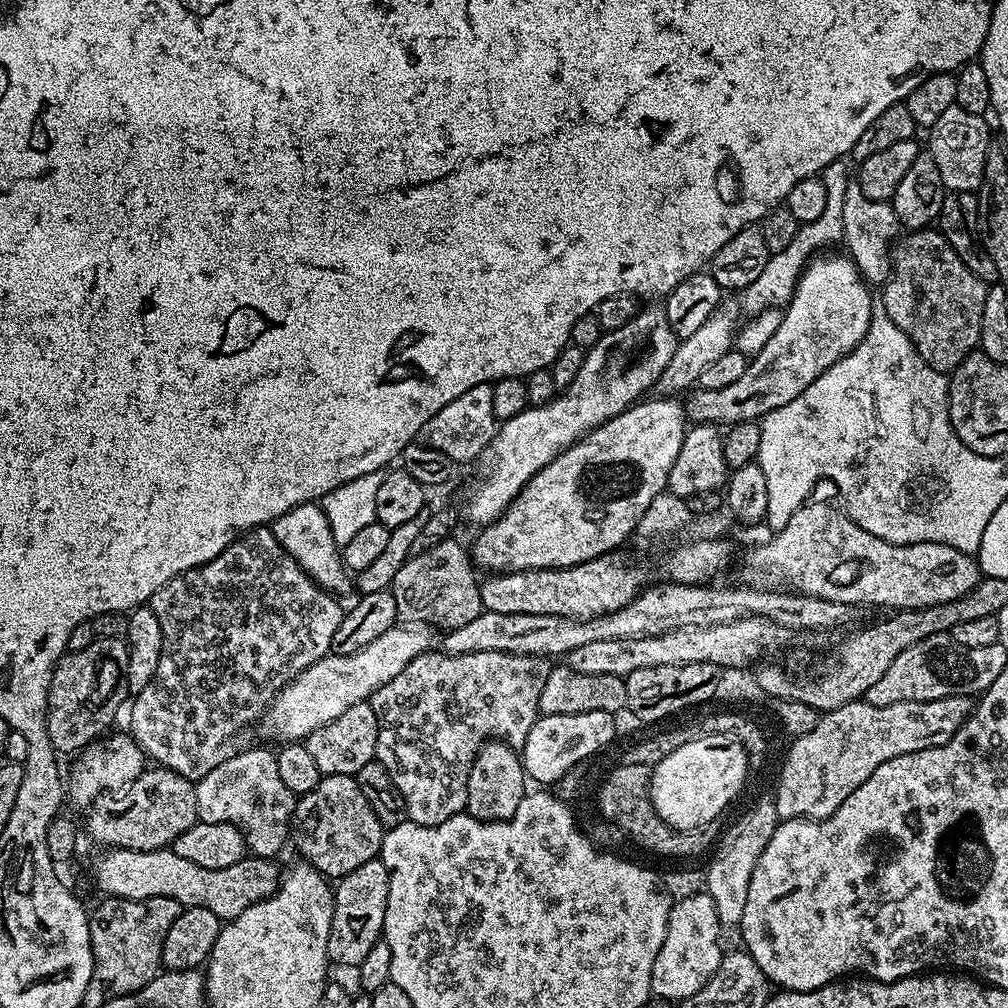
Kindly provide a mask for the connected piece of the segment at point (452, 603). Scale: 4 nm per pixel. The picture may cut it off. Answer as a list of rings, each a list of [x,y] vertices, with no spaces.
[[[452,539],[437,540],[425,552],[409,556],[398,574],[394,574],[390,591],[396,603],[397,617],[405,625],[427,624],[436,630],[451,630],[474,622],[474,618],[484,611],[478,572],[469,549]]]

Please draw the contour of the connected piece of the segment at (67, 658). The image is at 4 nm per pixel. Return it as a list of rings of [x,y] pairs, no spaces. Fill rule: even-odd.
[[[97,638],[86,650],[65,651],[61,656],[48,687],[48,737],[57,753],[79,753],[109,731],[112,719],[130,696],[127,665],[128,645],[114,638]]]

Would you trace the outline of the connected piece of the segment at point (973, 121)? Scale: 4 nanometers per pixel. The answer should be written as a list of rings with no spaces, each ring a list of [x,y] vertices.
[[[955,103],[927,129],[926,152],[934,158],[934,166],[938,166],[938,174],[942,174],[947,191],[979,193],[984,183],[984,167],[990,143],[986,121],[984,116],[970,114]]]

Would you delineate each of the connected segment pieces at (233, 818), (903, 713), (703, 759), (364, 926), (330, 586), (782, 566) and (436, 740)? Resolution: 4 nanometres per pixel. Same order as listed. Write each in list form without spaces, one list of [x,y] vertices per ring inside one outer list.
[[[248,748],[245,752],[233,751],[210,774],[196,785],[196,814],[203,822],[234,824],[244,833],[248,852],[252,856],[279,857],[284,843],[290,840],[292,812],[298,796],[286,788],[278,774],[276,752],[268,748]]]
[[[943,696],[926,702],[894,702],[894,706],[877,708],[861,698],[835,708],[833,712],[823,713],[810,734],[802,734],[791,741],[792,745],[784,756],[784,765],[780,768],[780,781],[776,784],[776,813],[781,820],[826,819],[838,810],[838,806],[842,806],[842,802],[846,802],[846,798],[850,798],[850,794],[854,794],[854,790],[858,790],[858,786],[862,786],[862,782],[866,782],[866,778],[870,778],[870,774],[874,774],[874,770],[878,770],[878,766],[882,766],[882,762],[950,742],[972,713],[973,707],[971,696]]]
[[[708,734],[704,735],[700,739],[686,742],[684,746],[681,746],[672,753],[668,754],[666,758],[662,758],[657,764],[651,765],[652,781],[650,782],[650,798],[654,802],[654,810],[658,814],[658,818],[662,818],[662,822],[666,822],[671,828],[676,829],[678,832],[695,832],[697,830],[704,830],[709,827],[708,823],[711,820],[716,820],[724,811],[728,808],[728,803],[739,794],[744,788],[744,779],[750,776],[750,769],[748,764],[748,756],[746,750],[742,746],[742,742],[738,738],[727,736],[726,734]]]
[[[378,858],[362,862],[358,870],[339,877],[334,888],[336,909],[332,919],[332,937],[328,943],[328,959],[333,965],[359,966],[362,958],[381,939],[386,918],[386,898],[390,894],[390,874]]]
[[[319,503],[299,504],[294,506],[294,510],[286,510],[286,514],[279,516],[272,521],[271,525],[274,538],[302,566],[305,574],[313,580],[319,588],[324,588],[327,592],[341,594],[350,588],[350,573],[344,567],[344,557],[341,549],[334,542],[334,533],[330,531],[330,522],[326,522],[326,514]]]
[[[806,502],[782,526],[782,530],[769,535],[765,544],[752,548],[740,560],[741,585],[778,592],[801,592],[814,598],[830,598],[830,602],[842,602],[853,606],[873,604],[884,610],[925,608],[942,602],[954,602],[962,594],[970,594],[982,578],[979,563],[969,553],[954,550],[942,542],[918,542],[917,544],[891,544],[882,538],[874,538],[862,526],[855,524],[847,512],[832,504]]]
[[[429,650],[414,657],[406,670],[372,693],[370,703],[378,718],[376,759],[390,770],[390,778],[394,778],[394,786],[404,799],[407,819],[422,826],[438,826],[465,811],[468,779],[478,750],[489,740],[503,740],[511,748],[523,749],[530,726],[540,716],[538,698],[542,698],[549,671],[549,661],[542,656],[494,650],[449,656]]]

